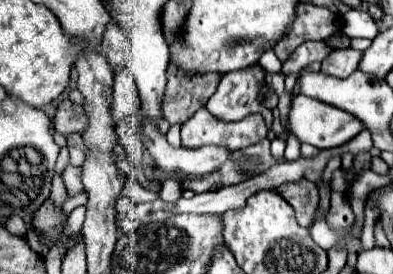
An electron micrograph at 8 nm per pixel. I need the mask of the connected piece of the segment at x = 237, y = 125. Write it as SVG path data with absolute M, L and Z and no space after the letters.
M200 108L188 122L182 124L182 146L226 146L228 150L242 150L258 144L268 136L268 128L259 114L252 114L240 122L216 122L208 110Z

